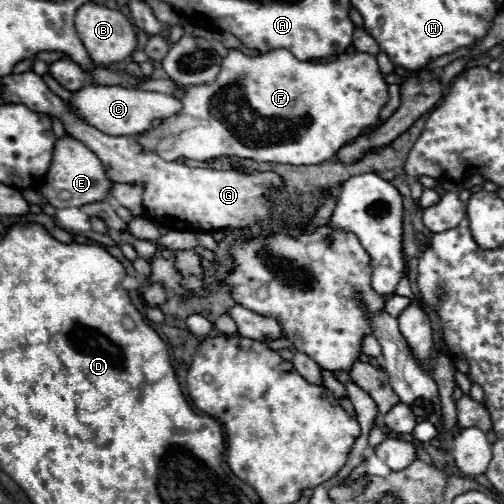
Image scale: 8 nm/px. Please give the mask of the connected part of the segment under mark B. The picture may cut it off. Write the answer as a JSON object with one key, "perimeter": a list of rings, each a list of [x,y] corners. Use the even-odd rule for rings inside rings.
{"perimeter":[[[87,2],[77,10],[75,28],[77,28],[77,34],[83,42],[83,46],[87,48],[91,60],[97,66],[107,66],[107,64],[113,64],[113,62],[121,62],[121,60],[129,58],[133,54],[133,50],[137,48],[135,26],[131,24],[131,20],[123,12],[101,6],[97,2]]]}

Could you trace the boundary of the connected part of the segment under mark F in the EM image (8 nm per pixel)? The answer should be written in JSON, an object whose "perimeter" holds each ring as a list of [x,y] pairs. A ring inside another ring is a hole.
{"perimeter":[[[229,50],[215,84],[187,88],[183,112],[145,130],[137,136],[137,142],[145,152],[153,152],[163,160],[177,160],[183,156],[205,162],[219,156],[239,156],[257,162],[321,164],[331,160],[339,148],[353,142],[365,128],[375,124],[387,98],[387,84],[379,72],[377,60],[365,52],[343,52],[331,62],[301,62],[289,50],[271,50],[257,56]]]}

